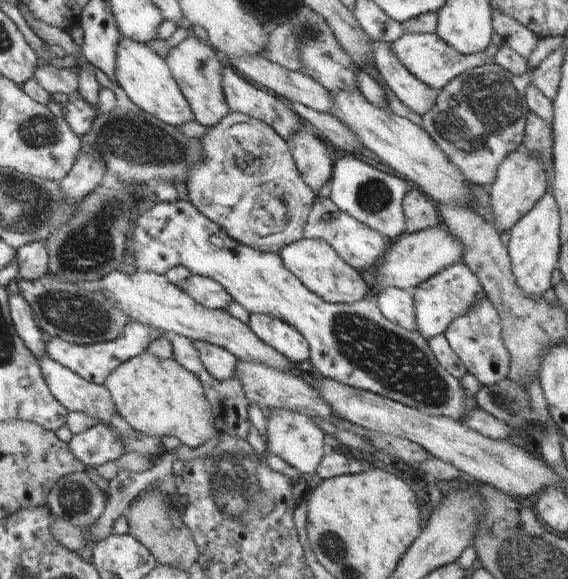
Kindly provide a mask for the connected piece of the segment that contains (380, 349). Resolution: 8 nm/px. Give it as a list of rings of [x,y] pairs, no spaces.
[[[177,198],[170,203],[157,201],[150,210],[140,214],[133,242],[131,253],[135,258],[136,270],[164,275],[173,266],[181,264],[190,270],[191,275],[209,277],[217,281],[231,295],[232,300],[242,304],[250,314],[268,314],[294,326],[308,344],[310,364],[324,377],[362,391],[389,397],[426,415],[447,415],[461,422],[469,409],[477,407],[474,398],[464,391],[460,380],[451,376],[437,362],[426,341],[427,338],[417,331],[406,331],[401,325],[387,320],[372,298],[365,298],[353,304],[325,302],[285,268],[277,253],[266,253],[241,244],[185,199]]]

